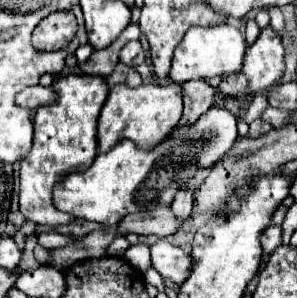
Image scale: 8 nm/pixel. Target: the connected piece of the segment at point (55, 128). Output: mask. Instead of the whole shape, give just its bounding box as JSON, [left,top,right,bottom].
[19,74,109,226]

